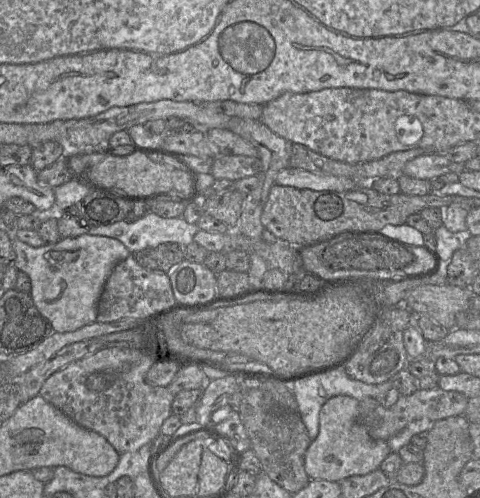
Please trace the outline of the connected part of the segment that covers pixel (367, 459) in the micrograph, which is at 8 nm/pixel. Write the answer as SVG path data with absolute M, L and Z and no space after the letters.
M338 395L327 400L319 413L319 434L305 454L305 471L310 480L341 482L350 476L365 475L379 469L391 453L387 441L372 438L359 422L360 401Z

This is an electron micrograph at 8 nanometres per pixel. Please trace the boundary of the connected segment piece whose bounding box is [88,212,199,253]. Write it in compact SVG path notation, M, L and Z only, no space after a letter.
M150 212L138 219L93 226L88 234L115 238L121 241L131 253L136 253L165 242L186 246L193 241L198 231L196 224L188 223L182 216L164 218Z

